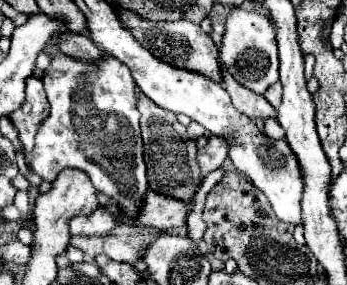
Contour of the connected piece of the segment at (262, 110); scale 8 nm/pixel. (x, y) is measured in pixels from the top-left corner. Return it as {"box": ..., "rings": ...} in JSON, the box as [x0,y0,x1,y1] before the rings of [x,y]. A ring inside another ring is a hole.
{"box":[221,66,277,122],"rings":[[[221,66],[221,70],[223,70],[223,88],[229,92],[233,106],[237,106],[237,110],[241,110],[245,116],[261,120],[261,122],[265,122],[269,118],[277,118],[277,110],[261,94],[253,94],[251,90],[241,86],[235,78],[231,78],[231,74],[223,66]]]}

